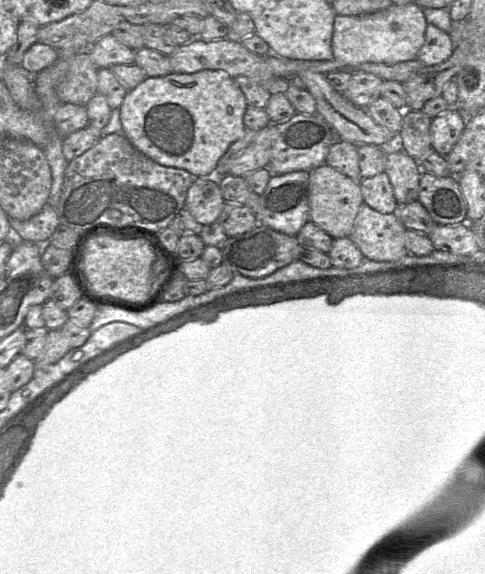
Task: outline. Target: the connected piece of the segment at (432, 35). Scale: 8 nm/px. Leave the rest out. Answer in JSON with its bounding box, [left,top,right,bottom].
[417,23,455,66]

